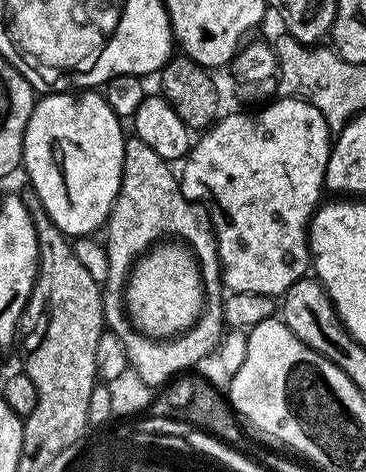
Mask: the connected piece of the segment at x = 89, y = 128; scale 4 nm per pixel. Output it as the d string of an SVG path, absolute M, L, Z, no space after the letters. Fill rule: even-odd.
M94 90L55 92L43 95L35 103L28 118L28 126L24 130L22 164L24 172L26 168L30 175L29 187L36 190L44 210L48 210L48 218L52 218L52 222L60 226L65 236L89 237L97 228L99 231L110 217L122 185L124 170L124 150L128 136L127 133L122 133L122 126L123 121L113 112L105 95Z

